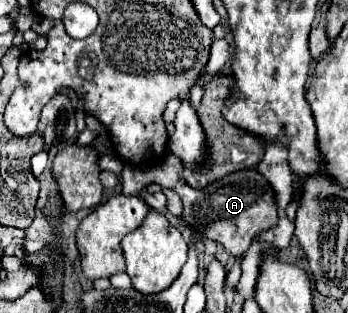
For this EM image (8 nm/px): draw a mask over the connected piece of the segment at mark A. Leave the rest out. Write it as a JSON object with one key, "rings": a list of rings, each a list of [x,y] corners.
{"rings":[[[168,156],[168,162],[162,168],[130,168],[126,170],[124,176],[124,184],[126,182],[158,182],[164,188],[170,188],[174,192],[178,192],[178,196],[182,198],[182,216],[180,220],[188,226],[188,228],[196,228],[196,232],[200,232],[204,238],[210,238],[218,244],[224,246],[224,250],[230,256],[242,256],[250,242],[264,230],[272,228],[278,220],[276,214],[276,204],[274,204],[274,192],[270,188],[270,184],[266,182],[264,176],[260,176],[260,172],[252,170],[238,170],[232,172],[204,188],[190,188],[184,180],[182,180],[182,170],[180,170],[180,162],[174,162],[176,156]]]}

